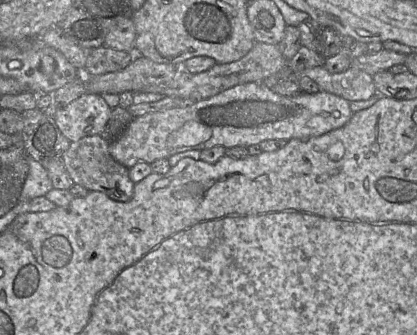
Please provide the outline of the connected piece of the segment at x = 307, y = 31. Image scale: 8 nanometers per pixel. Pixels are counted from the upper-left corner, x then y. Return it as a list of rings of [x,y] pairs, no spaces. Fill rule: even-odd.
[[[310,17],[302,21],[297,28],[301,45],[309,50],[324,58],[341,53],[340,34],[333,28],[321,26]]]

